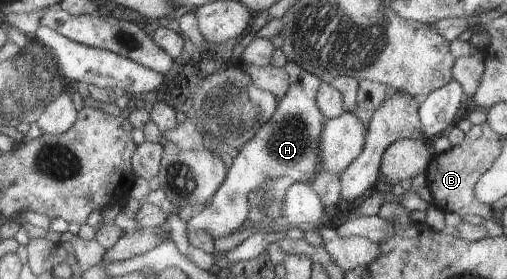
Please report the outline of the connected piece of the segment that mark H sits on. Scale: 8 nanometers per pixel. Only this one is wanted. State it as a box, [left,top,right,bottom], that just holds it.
[185,61,325,239]

